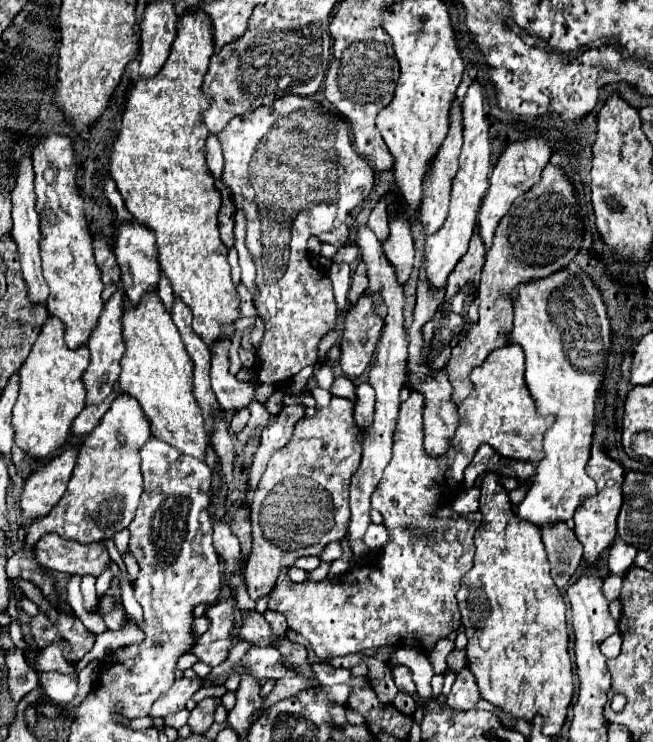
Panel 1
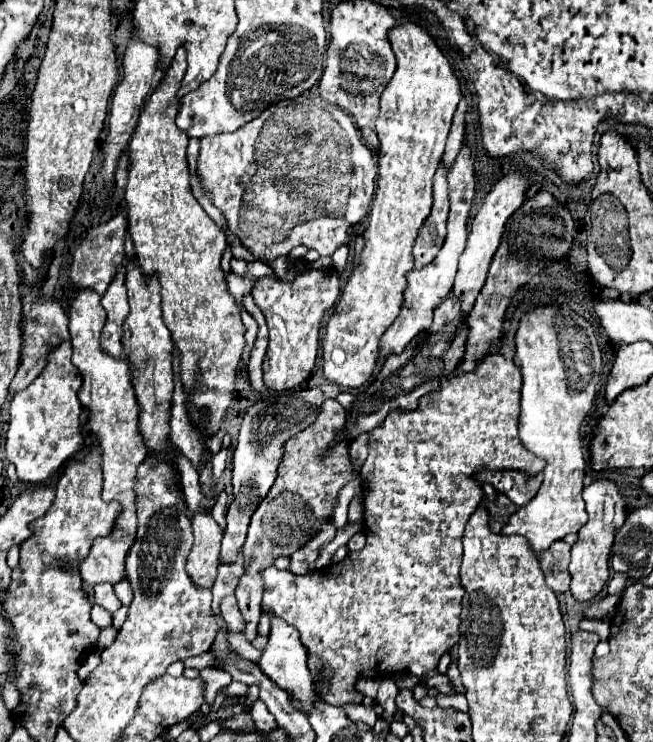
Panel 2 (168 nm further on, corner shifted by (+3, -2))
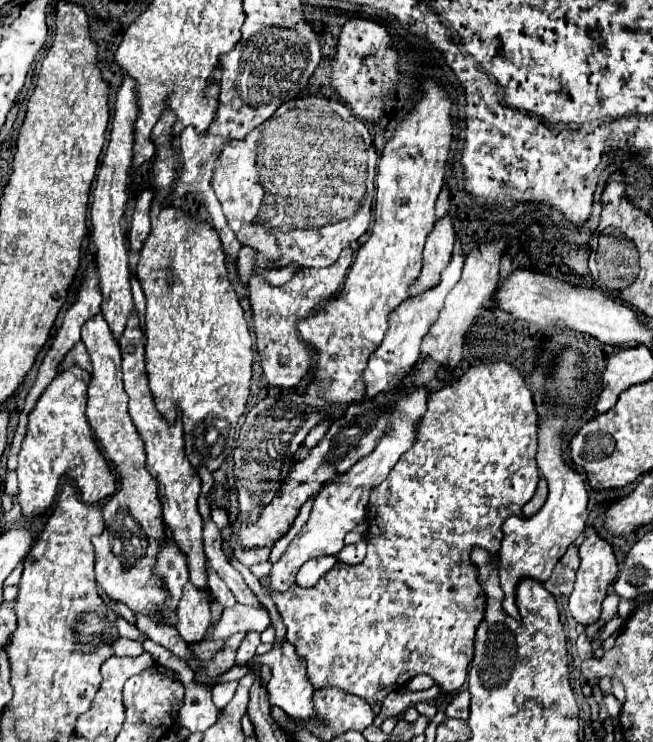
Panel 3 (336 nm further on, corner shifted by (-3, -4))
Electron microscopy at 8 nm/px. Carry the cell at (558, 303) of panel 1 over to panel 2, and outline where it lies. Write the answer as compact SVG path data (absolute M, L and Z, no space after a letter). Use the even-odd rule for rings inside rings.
M539 305L529 309L519 323L515 335L515 359L521 363L521 443L547 461L543 483L537 495L511 515L501 533L525 535L535 553L547 549L553 541L567 533L577 533L587 523L585 501L581 497L585 477L585 449L581 427L587 421L595 399L597 381L603 369L603 351L597 327L583 315L561 315L555 305ZM543 313L549 315L543 319Z

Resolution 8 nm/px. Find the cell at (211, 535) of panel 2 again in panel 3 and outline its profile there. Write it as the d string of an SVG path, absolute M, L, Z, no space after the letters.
M185 583L183 587L183 597L179 601L177 609L177 631L181 633L183 641L187 643L199 643L201 637L205 637L211 613L211 597L207 591L201 591L193 587L191 583Z

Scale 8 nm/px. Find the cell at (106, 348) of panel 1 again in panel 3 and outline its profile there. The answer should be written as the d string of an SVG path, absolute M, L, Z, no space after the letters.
M125 77L115 103L115 117L111 127L111 139L107 153L103 157L101 169L97 173L97 185L93 189L93 203L91 203L91 223L93 223L93 241L97 247L95 263L99 273L101 285L101 313L113 333L115 339L123 335L125 323L133 311L133 297L131 297L131 275L129 275L129 255L127 255L127 239L121 231L121 217L127 203L127 185L129 185L129 169L131 169L131 155L133 155L133 123L137 119L137 95L135 95L135 81Z

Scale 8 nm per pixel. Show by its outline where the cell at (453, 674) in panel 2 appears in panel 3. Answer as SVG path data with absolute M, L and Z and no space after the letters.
M457 693L451 697L449 705L445 707L445 715L447 717L455 717L455 719L467 719L469 717L469 693Z

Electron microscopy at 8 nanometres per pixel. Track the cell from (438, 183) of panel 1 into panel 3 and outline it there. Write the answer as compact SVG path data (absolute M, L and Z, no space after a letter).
M445 215L441 221L435 223L435 229L427 237L423 251L423 269L409 289L409 299L421 295L425 289L433 289L433 285L441 281L441 271L445 269L445 265L449 265L453 255L453 241L453 221L451 215Z

